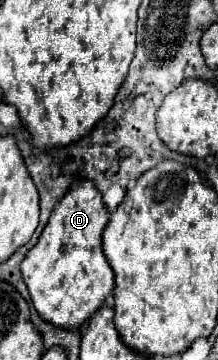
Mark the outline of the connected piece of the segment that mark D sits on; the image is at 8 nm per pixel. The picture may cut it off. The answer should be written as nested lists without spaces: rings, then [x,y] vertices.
[[[78,180],[78,184],[74,184],[74,188],[70,188],[70,192],[66,192],[66,196],[54,206],[38,244],[22,260],[22,278],[28,286],[32,304],[46,322],[60,328],[78,328],[104,304],[106,296],[114,290],[114,272],[102,254],[102,230],[108,224],[108,216],[108,208],[98,188],[90,184],[90,180]]]

